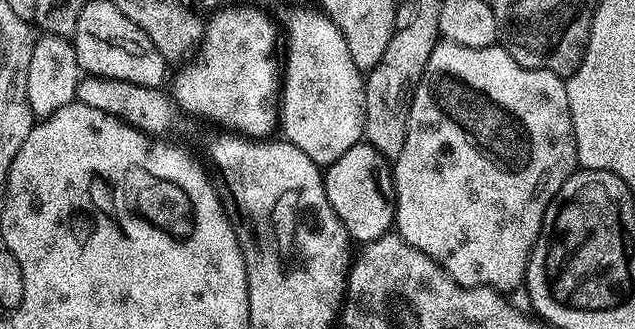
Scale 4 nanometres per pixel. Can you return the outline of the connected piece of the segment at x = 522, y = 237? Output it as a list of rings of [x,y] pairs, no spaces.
[[[442,41],[432,51],[428,67],[424,67],[420,83],[410,100],[410,112],[406,114],[406,134],[392,161],[394,179],[394,225],[398,236],[412,247],[428,255],[457,285],[488,287],[499,291],[514,289],[526,280],[526,268],[530,253],[540,235],[540,227],[554,196],[564,187],[564,183],[579,168],[578,148],[572,127],[572,115],[568,103],[566,81],[552,71],[529,69],[516,59],[501,44],[488,47],[460,47],[451,41]]]

